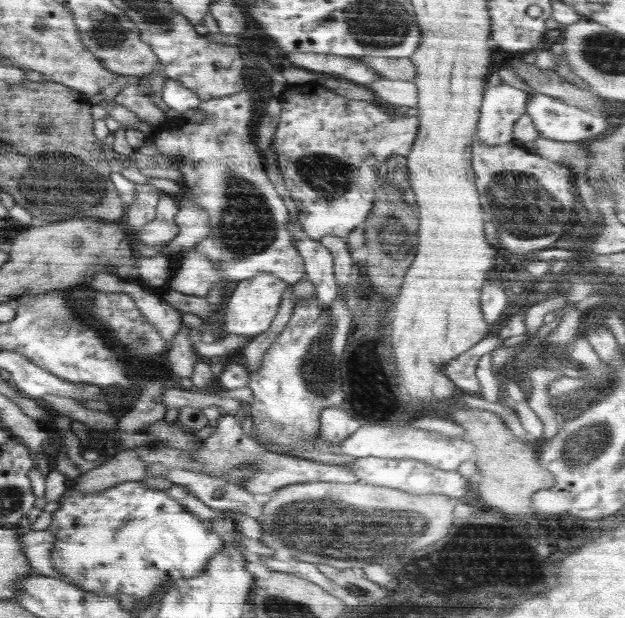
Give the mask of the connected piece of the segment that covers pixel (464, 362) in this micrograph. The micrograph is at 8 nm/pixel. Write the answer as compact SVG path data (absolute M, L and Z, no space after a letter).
M494 329L493 332L482 338L482 341L470 347L465 353L454 357L452 361L448 361L440 373L448 376L450 382L454 382L454 385L458 386L462 392L480 396L480 385L476 374L474 374L480 357L484 357L486 353L501 348L502 345L507 347L514 346L526 338L527 334L516 335L516 337L508 337L506 339L500 338Z

